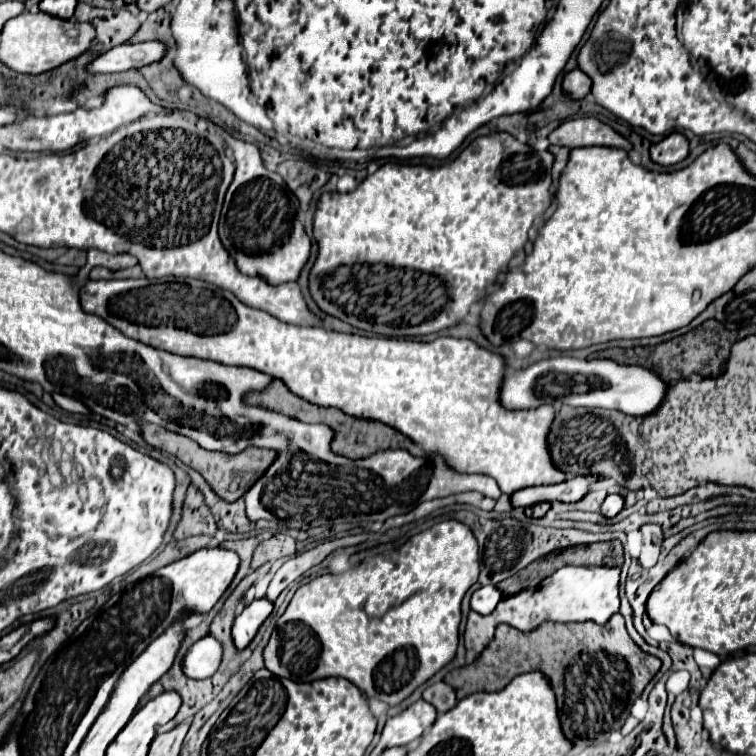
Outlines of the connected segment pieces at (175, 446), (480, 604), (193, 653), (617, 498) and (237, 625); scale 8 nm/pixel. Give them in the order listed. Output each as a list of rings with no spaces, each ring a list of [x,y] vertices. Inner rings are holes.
[[[147,421],[139,427],[141,427],[141,433],[149,445],[179,457],[185,465],[199,471],[205,477],[205,481],[213,487],[213,491],[219,497],[223,497],[225,501],[237,501],[239,497],[243,497],[247,493],[247,489],[265,473],[267,465],[271,465],[271,461],[275,459],[275,451],[269,451],[269,449],[245,449],[237,455],[229,455],[223,451],[207,451],[207,449],[199,447],[193,439],[179,435],[179,433],[173,433],[173,431],[167,431],[157,425],[151,425]]]
[[[487,585],[487,587],[481,587],[473,593],[471,597],[471,609],[481,613],[481,615],[489,615],[497,603],[501,601],[501,591],[495,587],[495,585]]]
[[[207,635],[193,643],[183,659],[183,673],[189,679],[207,679],[211,677],[221,661],[221,645],[215,637]]]
[[[609,495],[601,505],[601,513],[605,517],[615,517],[623,509],[623,505],[625,505],[625,497],[623,495]]]
[[[255,599],[235,617],[235,623],[233,623],[233,645],[235,645],[235,649],[241,651],[253,641],[253,637],[257,635],[263,621],[271,615],[271,611],[273,611],[271,601]]]

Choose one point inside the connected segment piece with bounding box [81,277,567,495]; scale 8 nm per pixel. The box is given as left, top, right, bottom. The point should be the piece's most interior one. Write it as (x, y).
(444, 395)

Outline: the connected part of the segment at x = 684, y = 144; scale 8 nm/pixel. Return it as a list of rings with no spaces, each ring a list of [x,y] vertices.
[[[671,133],[663,141],[651,147],[651,159],[659,165],[675,165],[687,159],[689,155],[689,141],[681,133]]]

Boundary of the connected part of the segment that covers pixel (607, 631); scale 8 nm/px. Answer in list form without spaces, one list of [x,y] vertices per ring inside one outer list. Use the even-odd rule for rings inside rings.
[[[615,613],[605,625],[595,621],[545,621],[527,633],[511,625],[499,625],[487,651],[483,651],[471,665],[447,673],[445,681],[453,685],[457,699],[463,699],[477,691],[501,691],[513,677],[527,671],[541,671],[551,679],[557,695],[565,737],[577,747],[587,747],[599,735],[621,729],[631,705],[643,693],[659,667],[661,661],[645,653],[629,637],[623,615]]]

